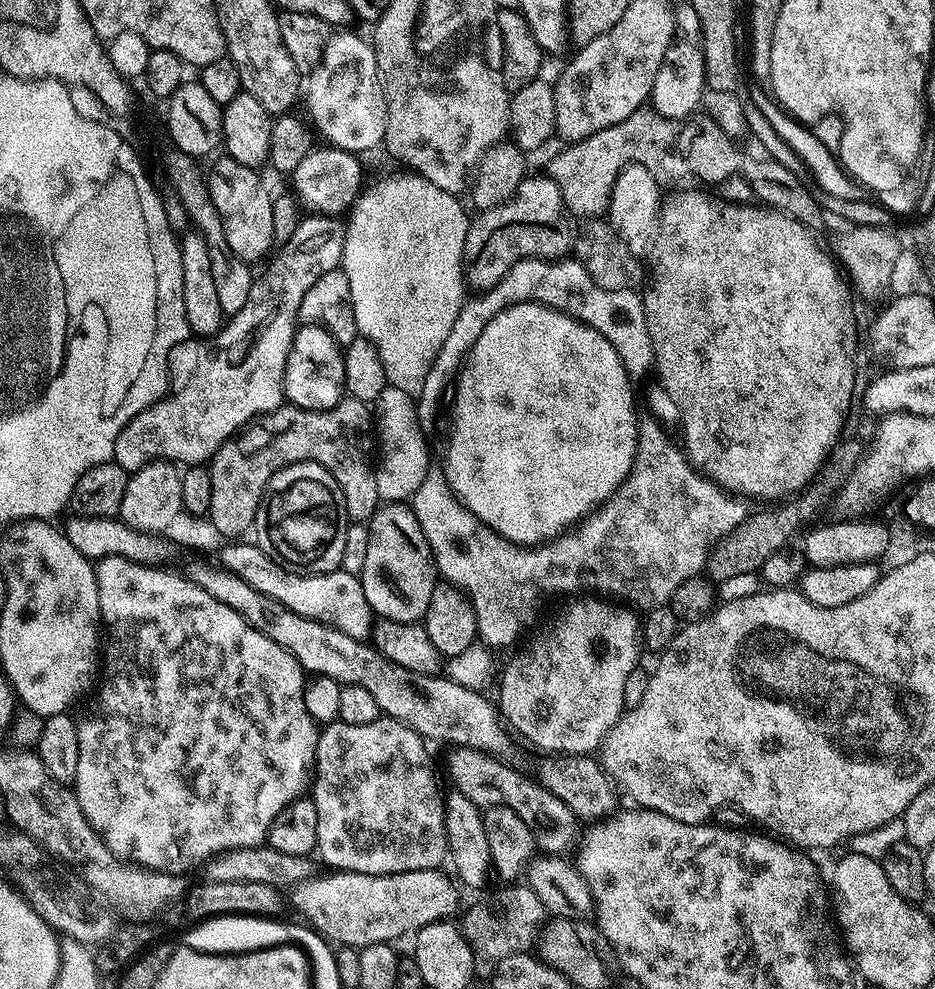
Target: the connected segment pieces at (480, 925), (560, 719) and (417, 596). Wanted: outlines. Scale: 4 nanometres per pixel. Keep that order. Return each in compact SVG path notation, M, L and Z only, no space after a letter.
M504 886L488 901L477 902L469 907L462 919L464 939L472 945L477 957L484 956L489 962L510 958L519 952L531 953L546 928L546 911L538 894L529 886Z
M578 601L498 676L498 711L503 723L534 747L565 756L592 754L603 745L608 731L626 711L623 686L642 653L642 624L635 611L616 602Z
M384 502L367 521L370 546L366 550L366 566L360 571L362 590L377 617L394 622L414 624L423 621L430 594L438 582L432 551L414 518L411 507L404 502Z

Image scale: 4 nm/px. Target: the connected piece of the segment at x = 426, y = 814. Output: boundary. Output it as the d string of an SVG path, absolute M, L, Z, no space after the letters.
M387 718L366 722L366 726L350 726L337 720L320 728L310 798L318 810L316 852L329 864L329 869L358 874L398 874L440 868L443 860L445 863L448 856L445 793L440 792L427 747L424 737L413 728Z

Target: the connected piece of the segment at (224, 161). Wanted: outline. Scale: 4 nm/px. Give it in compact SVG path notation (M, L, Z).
M224 154L221 157L221 160L211 161L212 173L206 176L208 196L222 218L222 230L226 230L226 242L230 250L238 259L252 266L255 260L263 261L274 248L274 196L268 193L267 186L260 181L261 173L257 169L242 166L242 162L233 156Z

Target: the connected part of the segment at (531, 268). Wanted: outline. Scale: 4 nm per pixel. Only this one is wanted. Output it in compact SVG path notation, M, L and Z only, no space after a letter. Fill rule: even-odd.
M527 256L525 260L514 262L514 266L506 270L499 282L472 295L465 299L462 310L458 310L458 318L454 318L454 326L450 326L450 334L446 334L446 342L442 342L442 350L438 350L434 366L430 366L430 374L426 374L426 383L422 385L420 395L415 397L418 422L426 430L431 429L431 424L435 422L444 391L447 388L449 391L464 363L464 357L474 342L478 342L478 334L482 334L486 322L512 304L521 304L526 300L557 308L559 312L598 330L598 334L602 334L602 338L606 338L610 346L618 350L618 358L622 358L629 376L639 378L653 371L656 362L654 342L650 338L650 326L646 322L641 293L636 290L606 290L598 286L598 282L590 278L586 266L582 266L575 258L545 260L539 256Z

